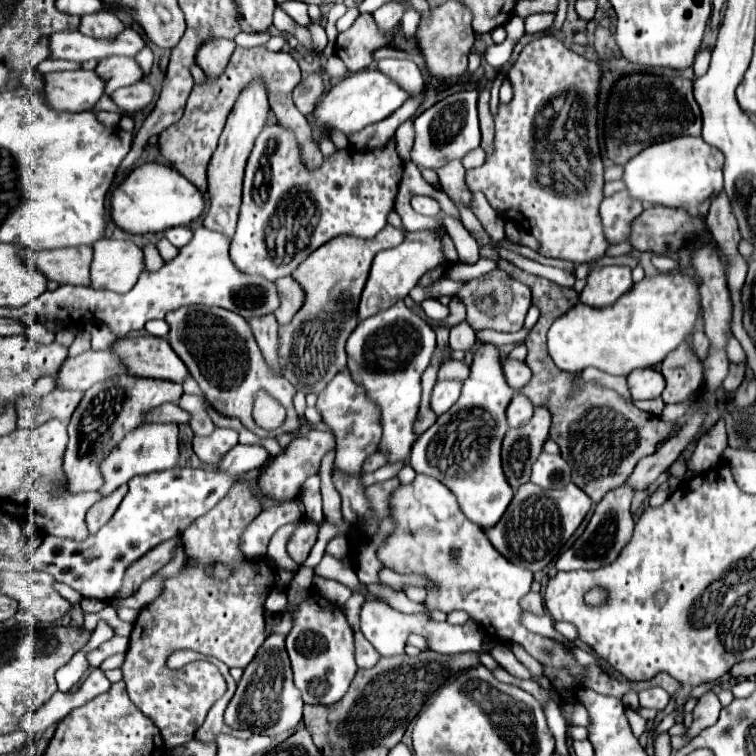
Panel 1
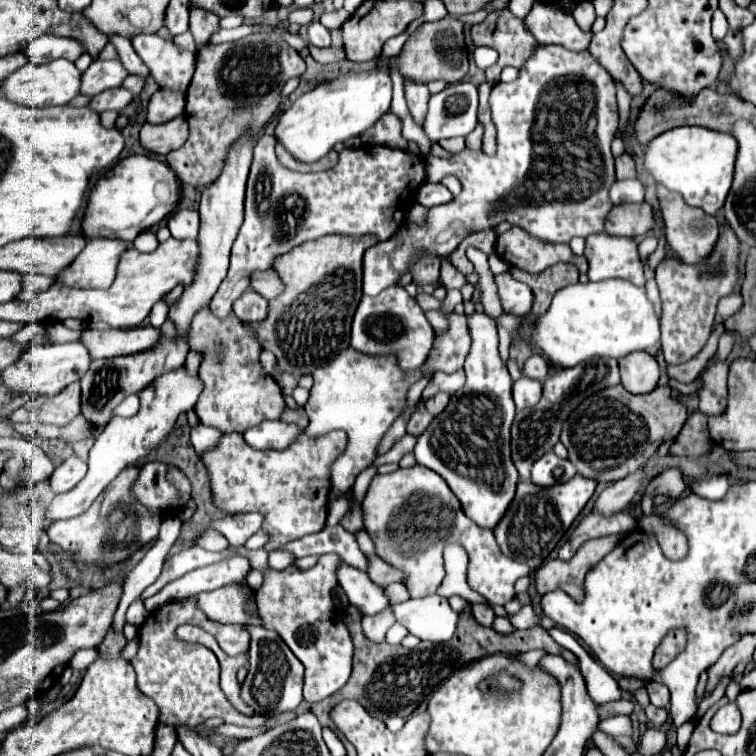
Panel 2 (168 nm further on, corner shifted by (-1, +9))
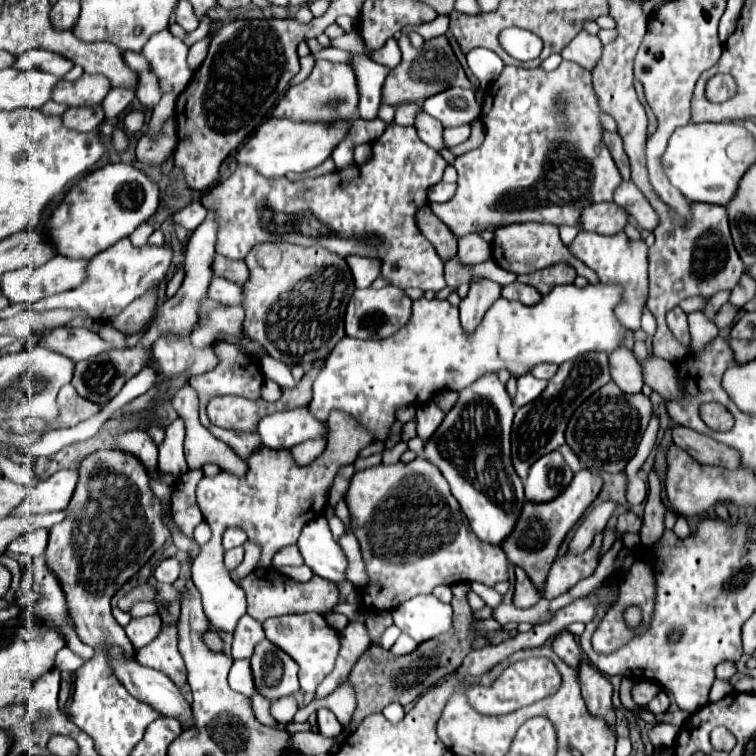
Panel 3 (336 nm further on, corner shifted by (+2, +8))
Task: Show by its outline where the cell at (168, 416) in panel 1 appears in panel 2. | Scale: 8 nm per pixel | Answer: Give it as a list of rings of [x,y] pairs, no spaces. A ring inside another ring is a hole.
[[[135,394],[125,398],[125,402],[115,408],[115,416],[133,416],[135,412],[139,412],[139,398]]]

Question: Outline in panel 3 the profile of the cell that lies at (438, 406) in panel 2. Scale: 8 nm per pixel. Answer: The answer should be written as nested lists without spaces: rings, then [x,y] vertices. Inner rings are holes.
[[[430,399],[422,405],[418,405],[418,411],[416,411],[416,423],[418,423],[418,437],[420,439],[428,439],[438,423],[444,419],[444,411]]]

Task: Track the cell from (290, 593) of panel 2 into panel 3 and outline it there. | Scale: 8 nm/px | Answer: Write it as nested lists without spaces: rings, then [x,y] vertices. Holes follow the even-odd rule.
[[[300,613],[300,615],[282,615],[272,617],[262,623],[266,639],[284,649],[298,665],[300,665],[300,689],[304,693],[316,693],[316,687],[326,679],[338,659],[340,653],[340,635],[332,629],[324,615],[320,613]]]

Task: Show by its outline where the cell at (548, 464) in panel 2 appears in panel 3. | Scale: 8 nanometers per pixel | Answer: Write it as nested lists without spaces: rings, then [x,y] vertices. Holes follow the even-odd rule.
[[[552,451],[544,457],[540,457],[528,471],[524,491],[526,499],[544,503],[546,499],[558,497],[572,479],[570,467],[564,463],[562,455],[558,451]]]

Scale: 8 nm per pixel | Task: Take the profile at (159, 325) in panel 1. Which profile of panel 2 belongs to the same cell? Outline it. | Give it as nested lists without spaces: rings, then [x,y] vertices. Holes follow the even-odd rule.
[[[161,298],[161,302],[157,302],[157,306],[153,306],[151,310],[151,326],[163,326],[165,322],[165,316],[167,316],[167,300]]]

